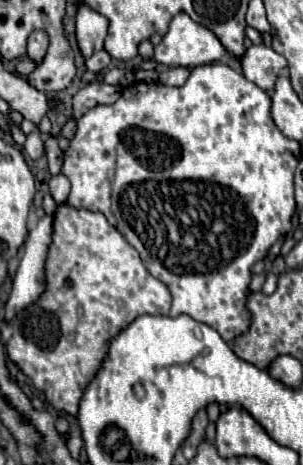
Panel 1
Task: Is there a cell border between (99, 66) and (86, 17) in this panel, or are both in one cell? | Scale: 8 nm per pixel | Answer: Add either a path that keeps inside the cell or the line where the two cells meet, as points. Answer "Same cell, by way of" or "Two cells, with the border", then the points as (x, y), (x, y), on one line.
Two cells, with the border (86, 59), (90, 58), (93, 54), (95, 54), (95, 52), (100, 52), (104, 49)

